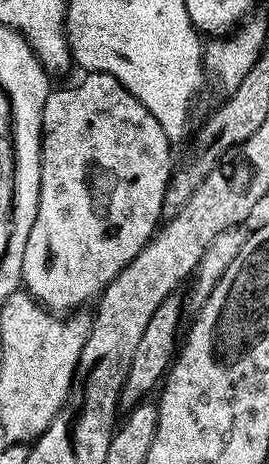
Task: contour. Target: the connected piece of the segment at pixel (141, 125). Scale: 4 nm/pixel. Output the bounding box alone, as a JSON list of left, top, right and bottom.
[22,73,172,313]

